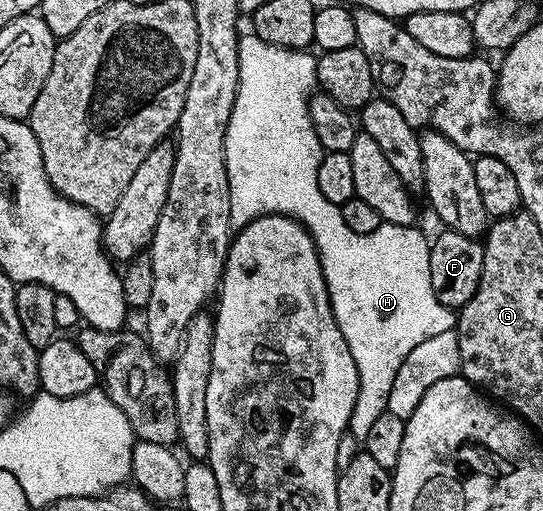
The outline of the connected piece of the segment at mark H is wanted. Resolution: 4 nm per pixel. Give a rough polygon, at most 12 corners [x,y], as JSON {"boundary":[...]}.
{"boundary":[[237,43],[229,219],[313,237],[359,376],[348,431],[458,373],[416,225],[319,192],[317,58]]}

